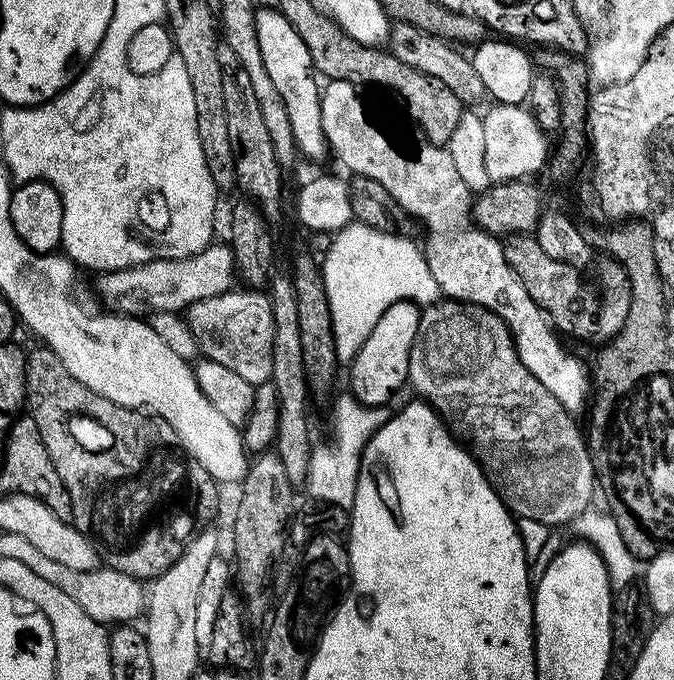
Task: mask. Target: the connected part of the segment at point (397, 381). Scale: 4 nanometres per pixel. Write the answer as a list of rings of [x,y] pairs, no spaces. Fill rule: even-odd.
[[[411,300],[394,302],[374,322],[374,330],[362,342],[362,348],[352,360],[352,387],[350,392],[362,404],[387,405],[391,396],[408,384],[408,367],[410,366],[410,346],[414,346],[414,334],[418,334],[421,305]]]

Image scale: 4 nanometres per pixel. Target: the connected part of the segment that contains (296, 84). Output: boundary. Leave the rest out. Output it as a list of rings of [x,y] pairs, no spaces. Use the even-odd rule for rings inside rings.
[[[259,9],[256,13],[258,46],[261,47],[262,62],[278,94],[283,98],[283,105],[290,115],[290,126],[294,132],[297,151],[310,160],[327,158],[330,149],[322,130],[320,84],[316,82],[316,71],[306,44],[299,37],[294,26],[277,9]]]

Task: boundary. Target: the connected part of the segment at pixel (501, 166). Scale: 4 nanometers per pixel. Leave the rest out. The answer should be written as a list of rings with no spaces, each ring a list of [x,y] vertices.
[[[493,103],[488,113],[483,113],[486,130],[486,172],[494,182],[523,180],[540,171],[550,158],[550,144],[545,131],[537,125],[527,107],[519,104]]]

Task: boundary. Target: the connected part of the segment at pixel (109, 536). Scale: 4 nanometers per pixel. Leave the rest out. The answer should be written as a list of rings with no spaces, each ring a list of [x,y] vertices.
[[[36,346],[33,352],[29,351],[27,353],[24,361],[24,391],[26,393],[27,411],[30,413],[32,421],[36,423],[35,435],[46,446],[46,450],[54,462],[54,470],[58,470],[58,478],[62,478],[62,486],[66,486],[66,490],[70,494],[71,523],[75,524],[76,529],[95,544],[96,552],[99,554],[101,561],[107,567],[122,570],[122,574],[130,574],[134,579],[141,582],[151,582],[162,575],[170,566],[174,566],[174,562],[178,562],[178,558],[184,553],[189,541],[186,538],[186,526],[188,526],[188,516],[192,514],[192,506],[187,502],[194,498],[194,494],[186,492],[190,474],[188,474],[188,470],[180,470],[182,468],[180,466],[182,456],[170,456],[166,452],[168,448],[176,448],[180,445],[178,434],[174,434],[170,422],[166,422],[160,416],[151,415],[143,410],[118,406],[114,402],[110,402],[110,398],[106,398],[102,394],[94,394],[94,390],[82,386],[82,382],[78,382],[78,378],[74,378],[68,373],[66,366],[62,366],[62,362],[54,354],[54,350],[43,346]]]

